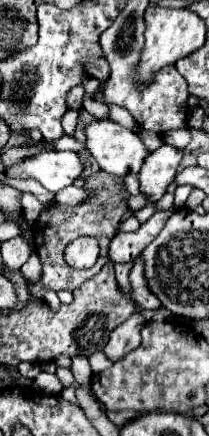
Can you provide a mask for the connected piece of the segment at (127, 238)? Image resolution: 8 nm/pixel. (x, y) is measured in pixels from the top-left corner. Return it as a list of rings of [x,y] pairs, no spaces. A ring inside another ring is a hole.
[[[158,211],[154,213],[146,223],[140,225],[134,233],[116,233],[110,243],[110,261],[114,263],[126,263],[140,257],[142,249],[162,231],[166,219],[172,211]]]

